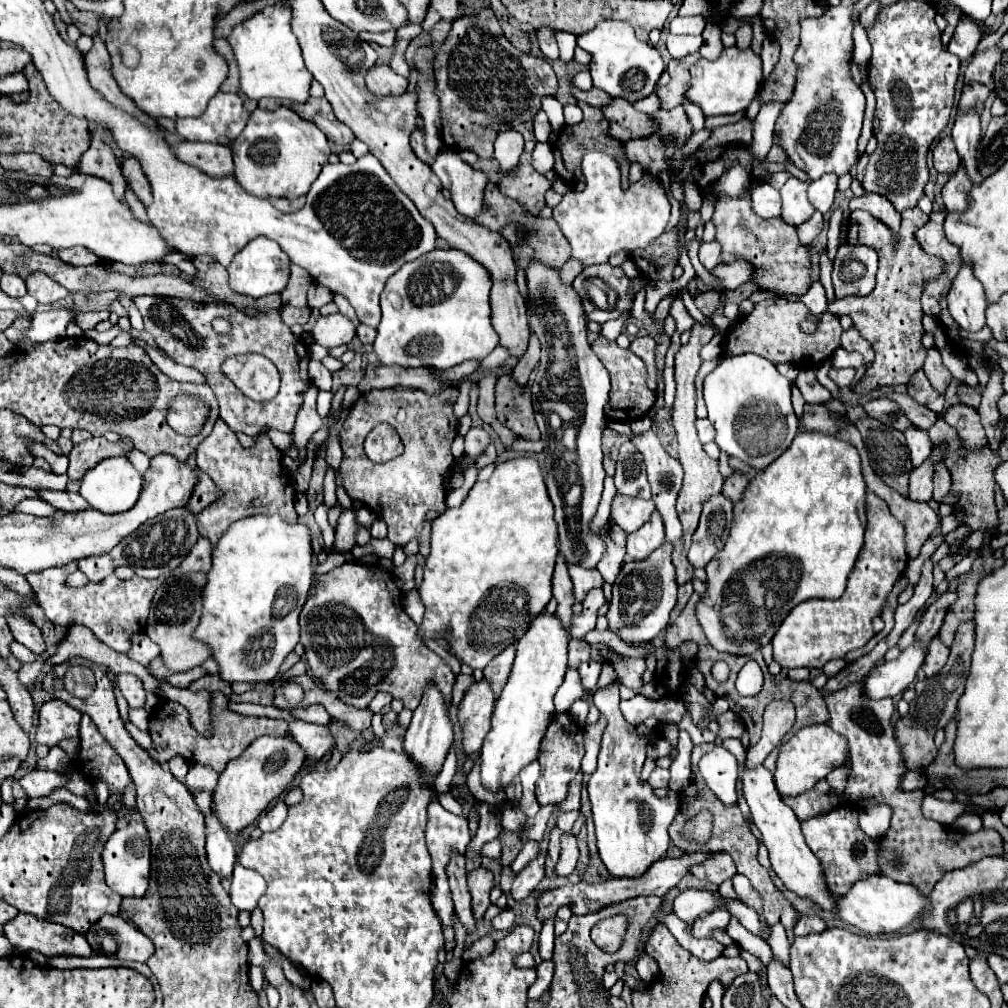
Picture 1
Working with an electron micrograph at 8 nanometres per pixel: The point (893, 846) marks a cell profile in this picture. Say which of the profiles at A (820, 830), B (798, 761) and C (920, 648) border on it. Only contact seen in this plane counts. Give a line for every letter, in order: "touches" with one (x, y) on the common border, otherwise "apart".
A: touches (819, 814)
B: touches (840, 734)
C: touches (867, 694)

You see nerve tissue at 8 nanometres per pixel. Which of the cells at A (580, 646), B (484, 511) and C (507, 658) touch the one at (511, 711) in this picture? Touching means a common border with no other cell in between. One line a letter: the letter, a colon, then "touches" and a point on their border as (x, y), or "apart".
A: touches (567, 651)
B: touches (529, 626)
C: touches (510, 670)

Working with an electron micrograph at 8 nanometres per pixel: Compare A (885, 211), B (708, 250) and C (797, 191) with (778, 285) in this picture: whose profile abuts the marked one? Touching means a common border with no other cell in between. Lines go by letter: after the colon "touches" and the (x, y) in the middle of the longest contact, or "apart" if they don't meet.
A: apart
B: touches (721, 249)
C: touches (787, 222)

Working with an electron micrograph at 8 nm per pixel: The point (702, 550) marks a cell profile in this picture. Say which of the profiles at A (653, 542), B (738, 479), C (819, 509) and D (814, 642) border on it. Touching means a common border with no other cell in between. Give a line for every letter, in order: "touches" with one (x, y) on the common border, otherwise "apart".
A: apart
B: touches (727, 499)
C: touches (725, 540)
D: apart

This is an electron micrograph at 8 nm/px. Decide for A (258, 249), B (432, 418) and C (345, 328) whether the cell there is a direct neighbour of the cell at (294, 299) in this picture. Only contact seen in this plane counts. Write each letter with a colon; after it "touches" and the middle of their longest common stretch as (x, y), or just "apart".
A: touches (288, 279)
B: apart
C: apart

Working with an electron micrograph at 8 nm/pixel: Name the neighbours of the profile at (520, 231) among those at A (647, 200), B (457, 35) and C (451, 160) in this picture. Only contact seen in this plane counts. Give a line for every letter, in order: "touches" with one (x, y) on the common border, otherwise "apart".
A: touches (563, 234)
B: touches (518, 200)
C: touches (483, 201)

